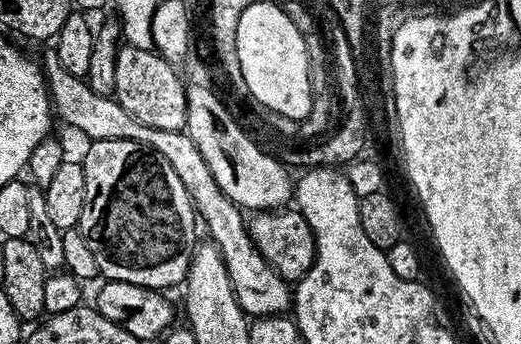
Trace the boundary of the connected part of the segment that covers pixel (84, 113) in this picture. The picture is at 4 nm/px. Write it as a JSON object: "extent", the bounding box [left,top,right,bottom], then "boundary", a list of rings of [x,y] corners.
{"extent":[43,51,290,318],"boundary":[[[49,51],[46,55],[45,61],[43,60],[43,72],[54,114],[60,120],[62,117],[71,128],[78,129],[83,136],[89,137],[90,142],[107,139],[137,141],[141,145],[148,145],[150,149],[163,155],[167,163],[171,163],[175,175],[179,175],[183,187],[187,187],[189,198],[193,200],[193,208],[203,222],[204,232],[205,229],[209,232],[208,240],[216,245],[221,253],[237,301],[246,314],[254,318],[271,317],[284,314],[290,308],[290,282],[284,281],[263,259],[249,234],[246,214],[225,196],[221,185],[215,183],[211,167],[207,167],[207,159],[199,155],[199,147],[195,147],[188,132],[157,130],[155,127],[145,126],[139,119],[135,119],[134,115],[128,114],[115,96],[95,95],[95,91],[91,91],[84,79],[66,71],[63,63],[59,63],[56,52]]]}

